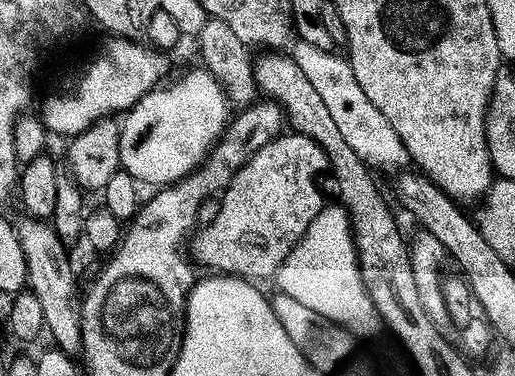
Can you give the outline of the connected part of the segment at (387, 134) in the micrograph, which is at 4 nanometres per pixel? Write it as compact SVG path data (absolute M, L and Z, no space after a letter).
M300 39L294 40L287 52L295 59L295 63L299 63L303 75L307 75L307 80L322 97L327 112L331 114L331 119L335 119L347 147L351 147L355 155L359 155L370 167L378 165L381 169L392 171L404 170L410 164L407 147L403 147L399 135L395 135L395 127L391 127L391 123L383 119L383 111L379 111L379 107L375 107L375 103L363 95L363 87L359 87L355 71L351 71L348 60L342 54L340 57L337 51L311 47L311 43Z

